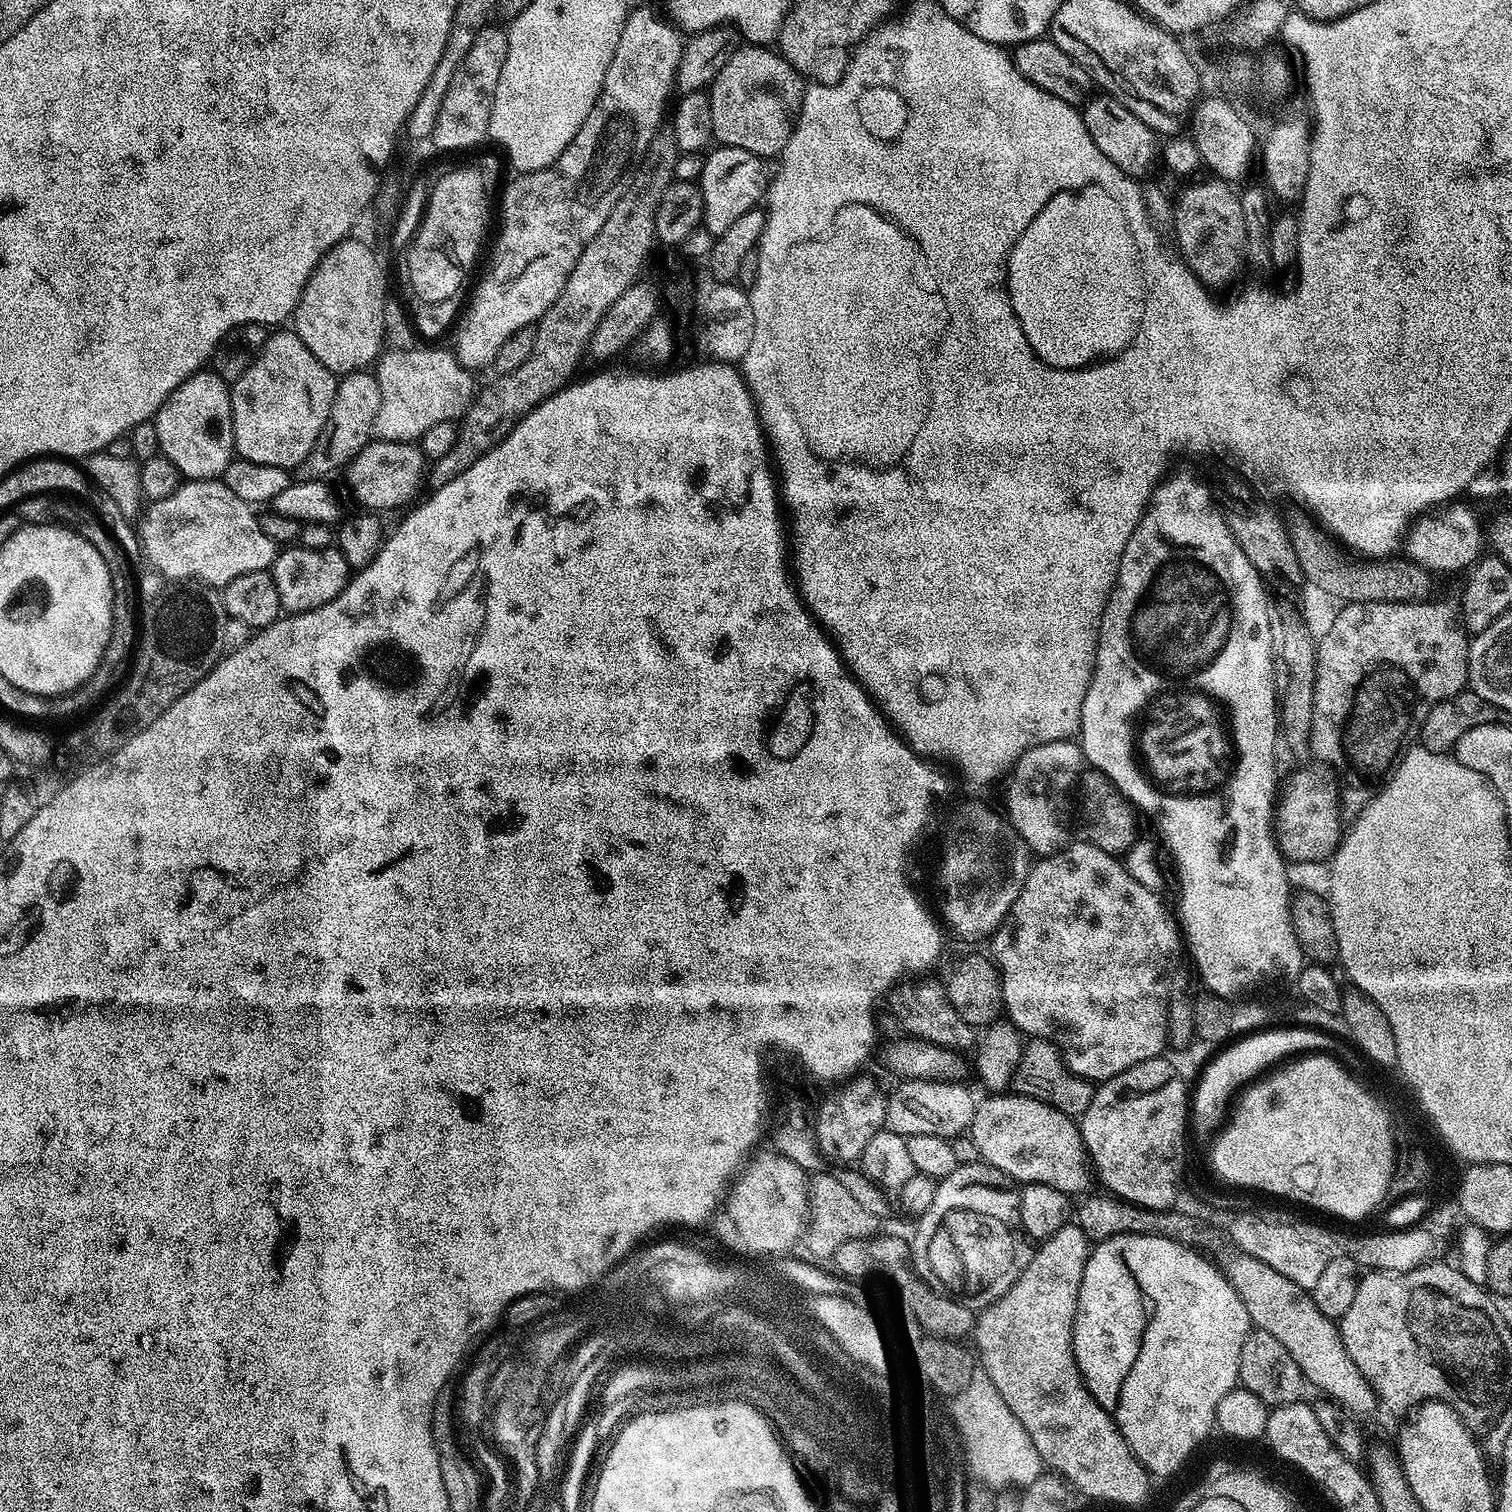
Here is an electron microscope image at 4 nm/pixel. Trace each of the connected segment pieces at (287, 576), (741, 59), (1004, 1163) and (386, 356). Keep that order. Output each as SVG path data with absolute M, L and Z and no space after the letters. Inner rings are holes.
M288 546L277 555L270 569L274 586L278 586L280 607L285 613L309 612L318 606L326 606L347 586L350 569L346 558L342 558L339 547L326 550L310 550L299 546Z
M740 46L735 54L718 70L712 80L708 101L710 102L710 118L712 119L712 135L717 145L738 150L750 150L750 154L765 158L776 158L790 134L796 129L796 117L804 101L806 87L805 77L786 62L779 51L768 46Z
M992 1094L989 1100L981 1099L976 1106L976 1113L972 1119L970 1135L974 1146L978 1146L980 1160L994 1166L1008 1175L1009 1181L1020 1180L1021 1185L1045 1184L1054 1186L1054 1190L1062 1190L1069 1194L1084 1194L1094 1184L1094 1169L1092 1161L1088 1159L1088 1151L1082 1142L1080 1125L1073 1117L1062 1110L1042 1102L1038 1098L1021 1096L1019 1094Z
M417 346L412 350L385 351L374 365L380 401L378 402L378 418L374 418L372 431L381 440L403 444L419 441L420 436L426 434L426 430L430 430L430 426L463 417L468 411L468 405L474 399L473 373L463 368L449 349L447 352L444 348L436 348L440 346L424 347L428 348Z

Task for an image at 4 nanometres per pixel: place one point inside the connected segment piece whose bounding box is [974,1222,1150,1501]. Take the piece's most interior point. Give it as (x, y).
(1025, 1338)

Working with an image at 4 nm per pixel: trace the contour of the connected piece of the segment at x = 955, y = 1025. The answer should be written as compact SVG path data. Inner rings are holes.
M904 978L891 989L892 1016L905 1028L909 1037L925 1040L943 1048L971 1049L974 1044L974 1028L959 1016L951 1005L947 987L928 978Z

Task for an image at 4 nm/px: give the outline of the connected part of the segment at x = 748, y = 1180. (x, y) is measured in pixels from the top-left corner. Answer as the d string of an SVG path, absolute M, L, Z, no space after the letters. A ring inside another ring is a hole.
M772 1150L759 1152L757 1151L739 1169L738 1175L731 1181L726 1192L726 1216L730 1224L736 1227L736 1236L744 1243L741 1245L747 1251L758 1254L770 1254L771 1252L784 1254L789 1251L787 1248L792 1248L795 1244L797 1247L802 1236L808 1212L808 1180L805 1169L790 1162L790 1158L786 1158L781 1152Z

